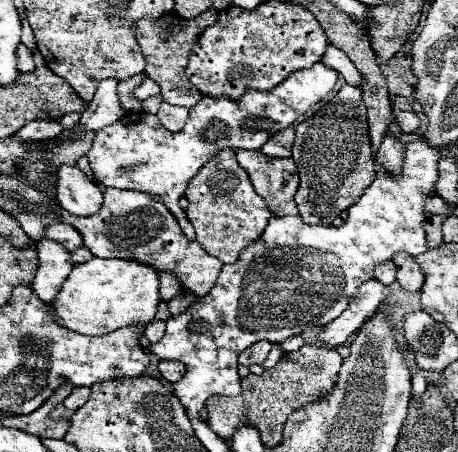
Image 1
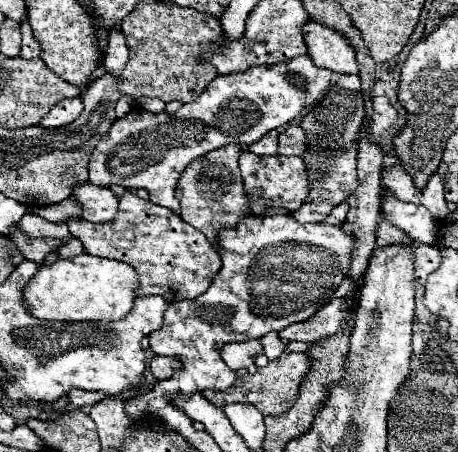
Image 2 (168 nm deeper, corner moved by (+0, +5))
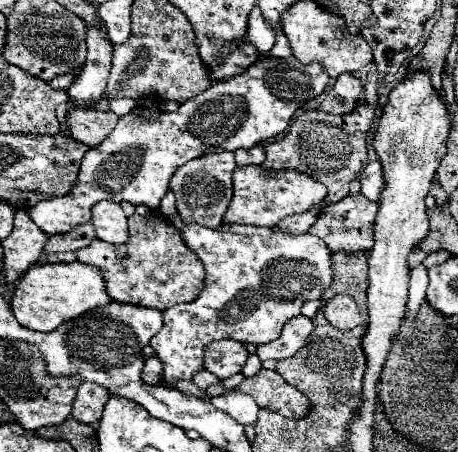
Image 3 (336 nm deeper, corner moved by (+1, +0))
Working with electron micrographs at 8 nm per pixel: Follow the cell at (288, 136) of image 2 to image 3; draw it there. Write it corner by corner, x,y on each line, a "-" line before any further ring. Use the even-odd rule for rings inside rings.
358,105
352,113
338,117
318,111
304,111
294,115
288,131
276,139
266,143
266,169
298,169
312,175
316,181
328,187
326,205
340,201
348,195
348,185
356,179
368,161
368,133
376,121
376,107
374,105

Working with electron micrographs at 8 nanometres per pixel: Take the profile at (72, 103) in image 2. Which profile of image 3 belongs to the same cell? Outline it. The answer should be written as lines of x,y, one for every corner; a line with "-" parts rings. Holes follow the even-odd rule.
70,109
66,113
66,125
74,139
94,147
100,145
108,133
116,127
118,115
112,111
86,111
86,109

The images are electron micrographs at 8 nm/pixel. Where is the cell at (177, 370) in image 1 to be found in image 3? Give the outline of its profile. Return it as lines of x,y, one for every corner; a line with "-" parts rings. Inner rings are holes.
156,357
146,359
144,371
142,371
142,379
148,385
160,385
160,381
162,381
162,363

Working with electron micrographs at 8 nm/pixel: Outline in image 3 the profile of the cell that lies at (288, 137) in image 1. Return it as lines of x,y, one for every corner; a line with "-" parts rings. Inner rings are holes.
254,145
250,149
236,149
236,163
242,165
262,165
264,163
264,147
262,145

